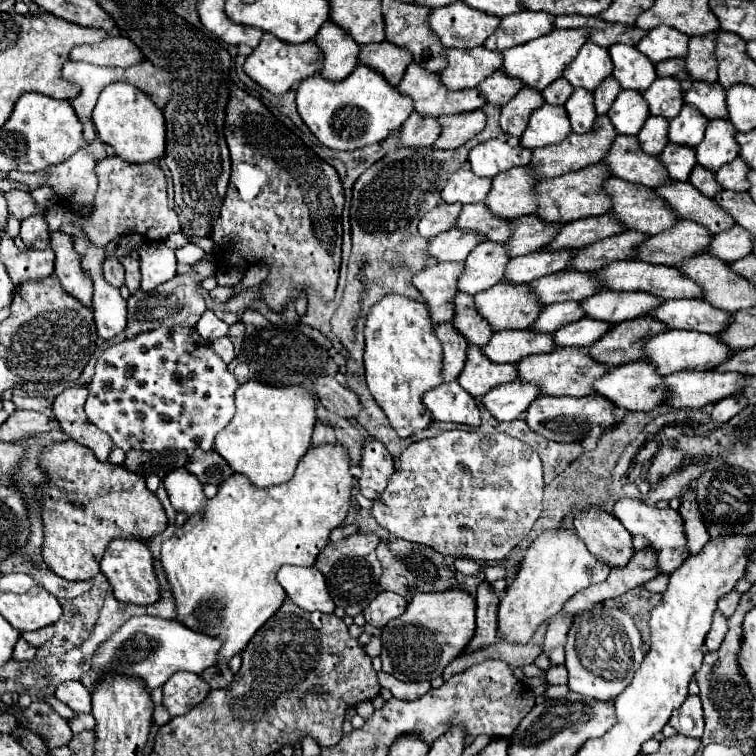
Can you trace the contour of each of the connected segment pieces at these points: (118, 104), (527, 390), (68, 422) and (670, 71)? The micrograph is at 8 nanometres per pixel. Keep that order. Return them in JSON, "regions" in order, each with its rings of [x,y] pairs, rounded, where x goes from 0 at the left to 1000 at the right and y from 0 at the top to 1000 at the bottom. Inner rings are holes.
{"regions":[[[[163,107],[142,112],[123,144],[123,163],[136,189],[147,192],[155,205],[171,216],[210,213],[218,202],[218,157],[216,147],[184,118]]],[[[676,504],[671,509],[657,509],[644,522],[639,522],[639,536],[660,557],[679,557],[697,544],[697,536],[713,525],[710,509],[697,509],[694,504]]],[[[115,512],[86,515],[70,530],[70,549],[81,567],[102,586],[118,591],[131,610],[142,610],[149,594],[149,583],[142,573],[128,567],[112,549],[110,536],[115,528]]],[[[882,78],[866,86],[869,102],[896,102],[901,110],[906,110],[906,120],[914,115],[914,102],[906,94],[906,78]]]]}

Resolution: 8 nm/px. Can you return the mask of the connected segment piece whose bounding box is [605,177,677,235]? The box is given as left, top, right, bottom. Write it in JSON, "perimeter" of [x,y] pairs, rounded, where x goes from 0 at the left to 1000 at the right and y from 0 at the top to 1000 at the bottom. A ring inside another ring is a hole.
{"perimeter":[[[808,234],[800,242],[800,253],[811,263],[808,282],[829,300],[848,308],[874,308],[893,298],[896,287],[866,261],[864,250],[851,245],[837,245],[819,234]]]}

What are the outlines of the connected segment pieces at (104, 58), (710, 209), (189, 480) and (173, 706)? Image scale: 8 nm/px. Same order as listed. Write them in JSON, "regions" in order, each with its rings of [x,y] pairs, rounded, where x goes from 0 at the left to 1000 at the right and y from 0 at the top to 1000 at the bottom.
{"regions":[[[[144,49],[126,60],[104,60],[94,67],[94,81],[112,81],[123,86],[152,86],[173,89],[187,83],[192,75],[187,65],[168,49]]],[[[890,239],[885,245],[869,247],[866,255],[888,271],[898,290],[911,290],[933,298],[940,303],[940,308],[956,308],[956,303],[967,303],[967,298],[972,298],[964,282],[956,282],[956,276],[951,276],[943,263],[930,261],[914,242]]],[[[245,618],[229,620],[218,634],[216,642],[224,652],[224,660],[234,676],[247,681],[258,681],[269,673],[274,657],[269,655],[269,642],[255,626],[247,626]]],[[[231,890],[218,906],[216,906],[216,933],[221,935],[221,940],[226,943],[226,948],[231,946],[242,946],[250,938],[255,938],[258,933],[263,933],[274,917],[276,917],[276,906],[258,890]]]]}

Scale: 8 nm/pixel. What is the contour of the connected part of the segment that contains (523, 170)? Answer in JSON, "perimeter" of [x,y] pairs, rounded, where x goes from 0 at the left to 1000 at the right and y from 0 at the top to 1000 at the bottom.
{"perimeter":[[[681,221],[671,229],[652,234],[652,247],[642,263],[642,271],[660,287],[689,287],[708,282],[708,250],[710,231],[702,221]]]}

